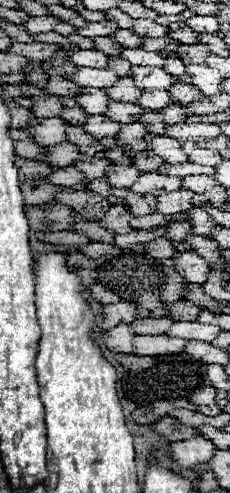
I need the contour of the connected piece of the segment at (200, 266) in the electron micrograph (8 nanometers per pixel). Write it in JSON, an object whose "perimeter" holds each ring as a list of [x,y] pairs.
{"perimeter":[[[182,252],[182,254],[174,256],[174,262],[176,262],[176,268],[180,268],[180,274],[186,278],[186,282],[202,284],[208,278],[208,274],[212,272],[206,258],[202,258],[196,252]]]}

